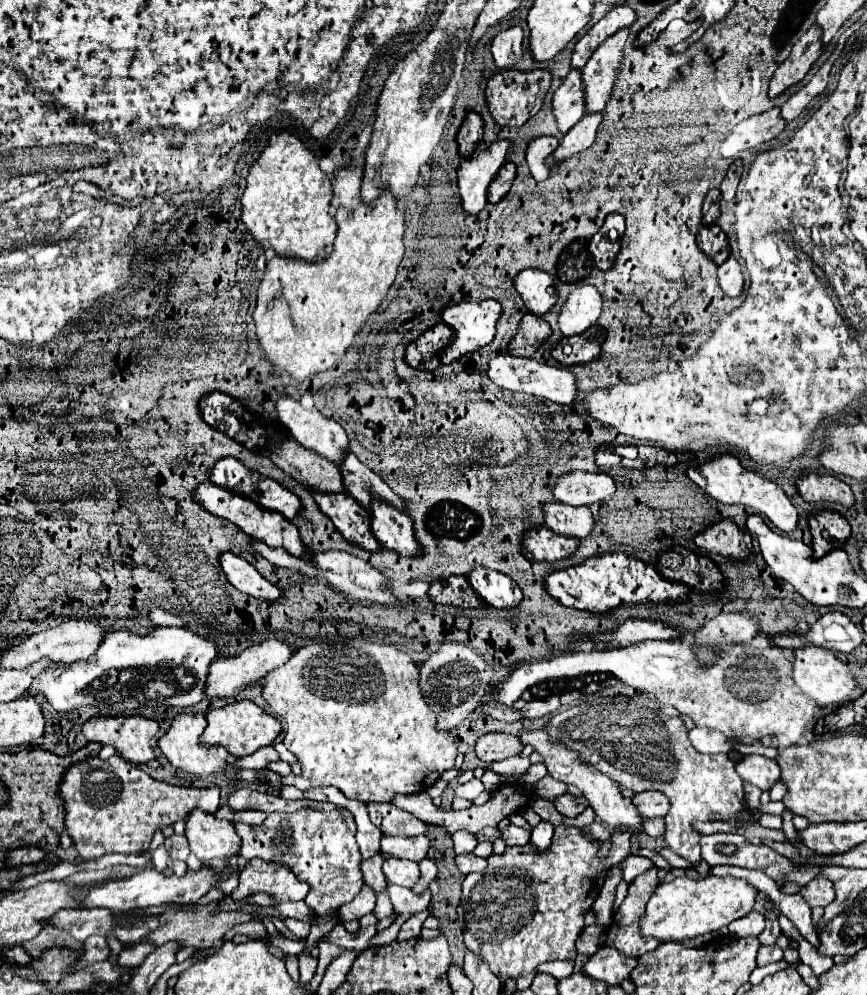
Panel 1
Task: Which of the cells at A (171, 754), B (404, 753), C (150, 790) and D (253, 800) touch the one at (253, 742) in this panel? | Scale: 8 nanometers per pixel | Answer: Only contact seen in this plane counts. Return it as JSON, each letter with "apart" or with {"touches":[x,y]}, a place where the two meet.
{"A":{"touches":[210,744]},"B":{"touches":[277,717]},"C":"apart","D":"apart"}

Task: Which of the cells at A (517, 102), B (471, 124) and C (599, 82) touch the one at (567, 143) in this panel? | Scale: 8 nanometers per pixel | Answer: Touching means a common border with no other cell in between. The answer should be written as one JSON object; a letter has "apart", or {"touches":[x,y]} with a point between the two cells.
{"A":"apart","B":"apart","C":{"touches":[594,112]}}

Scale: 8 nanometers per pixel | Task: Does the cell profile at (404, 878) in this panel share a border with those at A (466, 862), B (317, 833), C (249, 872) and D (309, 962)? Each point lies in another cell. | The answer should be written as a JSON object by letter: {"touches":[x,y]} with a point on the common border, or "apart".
{"A":"apart","B":"apart","C":"apart","D":"apart"}

